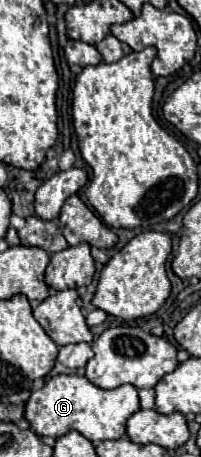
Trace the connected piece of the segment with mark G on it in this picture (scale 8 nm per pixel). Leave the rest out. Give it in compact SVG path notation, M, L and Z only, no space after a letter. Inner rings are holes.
M53 375L45 385L31 393L25 403L25 419L41 437L61 437L69 431L79 431L89 441L121 439L127 419L139 411L139 397L133 385L121 385L105 391L89 383L81 375Z

